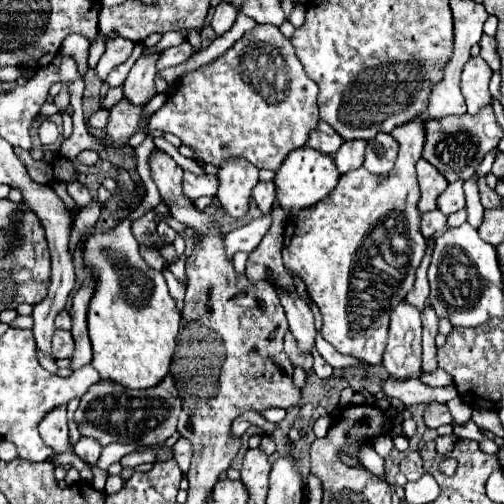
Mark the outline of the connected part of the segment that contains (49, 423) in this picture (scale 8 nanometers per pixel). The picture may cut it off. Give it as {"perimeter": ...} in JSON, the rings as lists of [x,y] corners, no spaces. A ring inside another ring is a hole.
{"perimeter":[[[66,406],[54,408],[40,424],[40,436],[46,446],[50,446],[54,452],[74,452],[74,446],[70,444],[68,436],[68,420],[66,420]]]}

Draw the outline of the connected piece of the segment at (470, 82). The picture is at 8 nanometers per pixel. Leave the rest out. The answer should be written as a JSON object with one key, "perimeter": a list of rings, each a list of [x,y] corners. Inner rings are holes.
{"perimeter":[[[470,58],[462,72],[462,94],[470,114],[476,114],[480,108],[492,104],[488,90],[492,78],[492,68],[482,58]]]}

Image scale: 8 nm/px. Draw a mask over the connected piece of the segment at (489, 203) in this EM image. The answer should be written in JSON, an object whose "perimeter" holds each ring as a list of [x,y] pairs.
{"perimeter":[[[480,178],[478,180],[478,186],[480,186],[480,200],[482,200],[482,206],[484,208],[494,208],[498,204],[498,194],[486,186],[486,180]]]}

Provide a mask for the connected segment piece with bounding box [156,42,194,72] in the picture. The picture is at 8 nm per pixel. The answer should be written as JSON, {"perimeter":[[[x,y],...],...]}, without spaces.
{"perimeter":[[[184,42],[182,46],[166,48],[166,50],[162,50],[162,54],[160,54],[160,60],[158,60],[158,64],[156,64],[156,70],[162,72],[164,68],[178,66],[178,64],[182,64],[184,60],[188,60],[190,56],[194,56],[194,50],[192,50],[190,42]]]}

